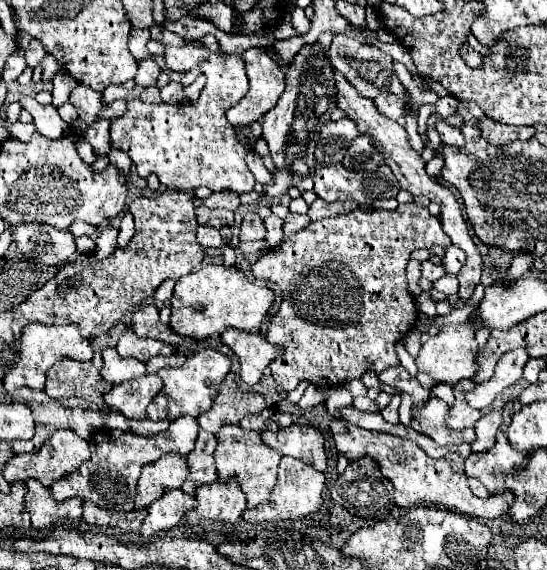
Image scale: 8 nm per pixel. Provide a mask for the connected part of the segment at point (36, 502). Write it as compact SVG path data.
M39 480L27 482L27 496L25 496L25 510L31 516L31 524L37 530L71 524L81 518L81 500L71 498L67 502L55 502L51 498L49 488L41 486Z

